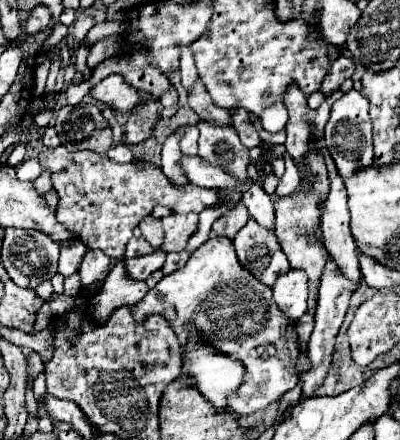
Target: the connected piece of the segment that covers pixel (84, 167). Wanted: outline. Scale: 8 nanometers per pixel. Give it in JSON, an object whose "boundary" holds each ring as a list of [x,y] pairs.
{"boundary":[[[63,145],[51,149],[43,147],[39,153],[39,161],[43,167],[47,167],[53,173],[53,189],[59,195],[59,205],[57,205],[57,221],[65,225],[73,235],[77,235],[89,249],[101,249],[105,255],[111,259],[121,259],[127,241],[133,235],[133,229],[137,223],[147,217],[155,205],[165,205],[175,213],[199,213],[209,205],[215,205],[219,201],[217,191],[205,189],[205,187],[195,187],[191,183],[187,185],[175,185],[165,177],[165,173],[151,161],[141,161],[141,163],[113,163],[109,157],[101,157],[93,151],[75,151],[69,153]]]}

